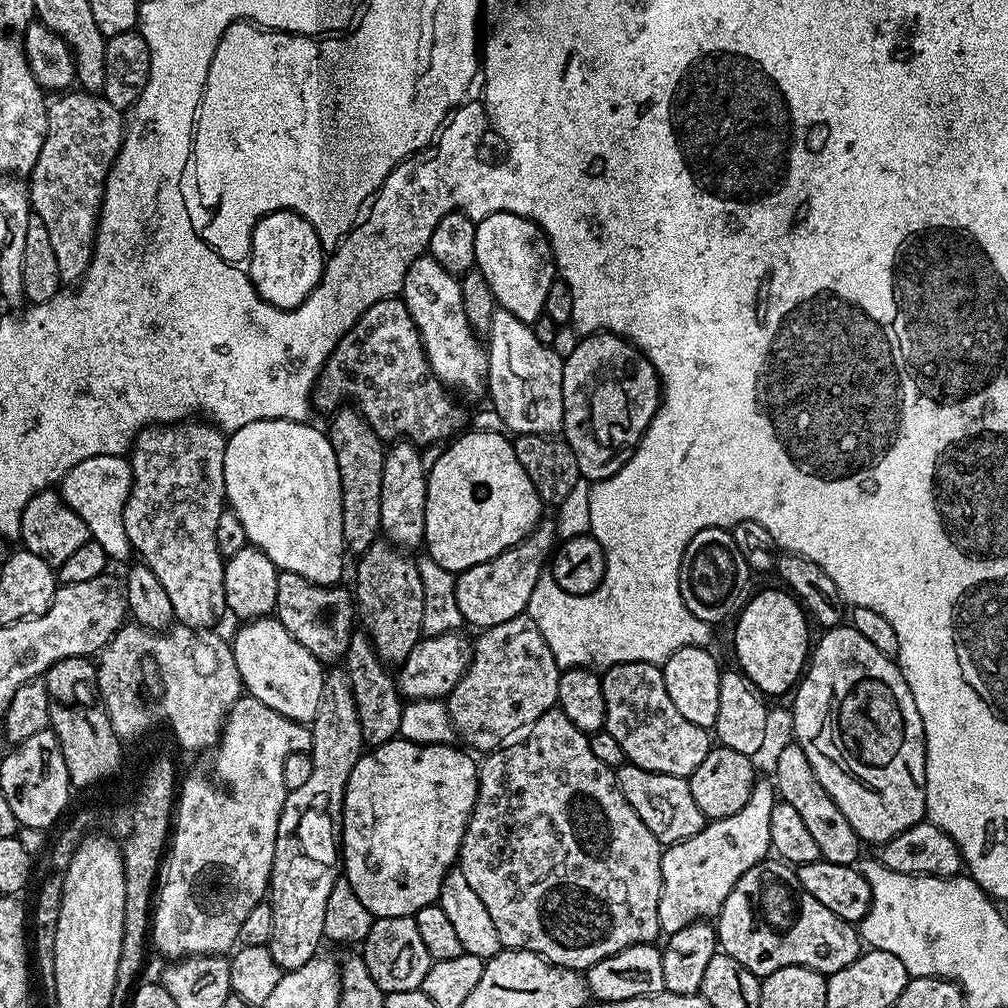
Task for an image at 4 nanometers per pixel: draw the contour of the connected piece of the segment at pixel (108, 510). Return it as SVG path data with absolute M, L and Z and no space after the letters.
M99 456L78 462L74 470L65 474L58 485L60 497L86 522L88 535L97 540L102 550L111 553L112 532L119 533L124 523L124 502L130 498L132 489L132 462L124 456Z

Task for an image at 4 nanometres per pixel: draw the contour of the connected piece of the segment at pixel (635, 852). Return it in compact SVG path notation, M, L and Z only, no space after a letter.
M559 707L551 708L549 712L542 714L542 718L535 720L524 738L524 744L509 743L495 752L487 753L479 761L480 777L476 801L464 831L458 857L458 870L466 874L466 882L470 882L474 894L482 898L490 919L494 921L494 930L498 930L501 945L508 950L517 948L533 952L560 968L587 970L594 966L594 962L602 962L602 958L610 958L630 946L653 943L657 939L655 936L661 935L658 898L662 894L662 846L658 838L654 838L654 834L646 830L646 822L642 822L642 818L634 814L634 806L626 802L622 790L616 785L614 769L595 756L594 750L590 750L588 736L578 730L578 726L574 726L574 722L570 722L570 718L566 718Z

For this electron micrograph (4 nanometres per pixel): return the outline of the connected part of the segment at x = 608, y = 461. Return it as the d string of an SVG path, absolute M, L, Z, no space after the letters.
M613 332L581 339L574 354L563 357L563 439L568 441L585 481L613 476L632 457L662 403L660 376L640 349Z

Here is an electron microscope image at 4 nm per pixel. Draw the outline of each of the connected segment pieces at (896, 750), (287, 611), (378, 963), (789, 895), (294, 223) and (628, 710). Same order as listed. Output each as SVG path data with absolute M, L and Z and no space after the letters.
M837 626L827 629L820 641L815 641L810 652L810 663L795 689L796 701L792 704L792 732L795 743L799 744L818 782L822 784L822 790L834 798L838 810L846 814L846 822L854 826L854 830L860 835L865 845L879 846L885 844L890 838L902 834L902 830L910 830L910 826L921 823L926 816L926 758L924 757L924 727L922 726L922 714L918 714L918 706L914 706L914 694L910 694L910 686L906 686L906 678L900 673L899 663L893 657L882 654L877 650L858 630L850 626Z
M278 571L278 598L276 599L275 619L290 630L292 637L314 658L318 658L325 666L335 665L343 661L346 650L350 646L350 638L357 623L356 602L351 591L344 586L315 584L293 572Z
M381 916L373 919L370 934L362 942L362 955L366 970L370 970L370 978L378 982L385 994L419 989L422 978L426 978L426 970L430 970L433 962L432 955L418 935L415 916Z
M779 858L759 860L746 870L746 874L742 874L742 878L738 878L714 927L722 951L730 954L730 958L738 958L746 970L761 978L769 976L774 970L782 970L782 966L806 966L827 978L838 970L846 970L846 966L857 960L862 951L859 931L848 921L838 918L838 914L826 910L814 894L806 894L802 882L798 882L796 877L796 868Z
M276 206L262 212L260 219L260 301L266 308L277 314L295 314L304 305L305 297L309 296L318 286L322 286L326 266L332 261L324 240L316 233L311 221L302 218L292 206Z
M615 664L603 673L602 679L606 698L604 728L617 740L618 746L622 746L627 763L637 764L642 770L685 778L698 770L702 758L706 758L714 746L713 737L709 729L686 722L674 707L670 694L666 694L664 670L660 664Z

